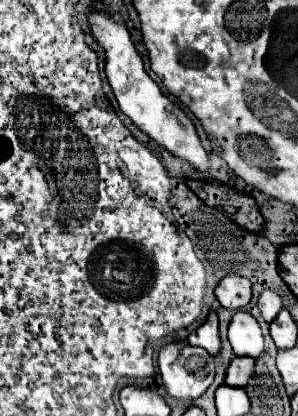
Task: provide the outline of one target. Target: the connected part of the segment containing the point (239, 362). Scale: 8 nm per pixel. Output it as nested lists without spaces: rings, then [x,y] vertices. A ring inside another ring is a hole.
[[[236,357],[226,371],[226,385],[244,389],[252,379],[252,371],[254,371],[252,357]]]

